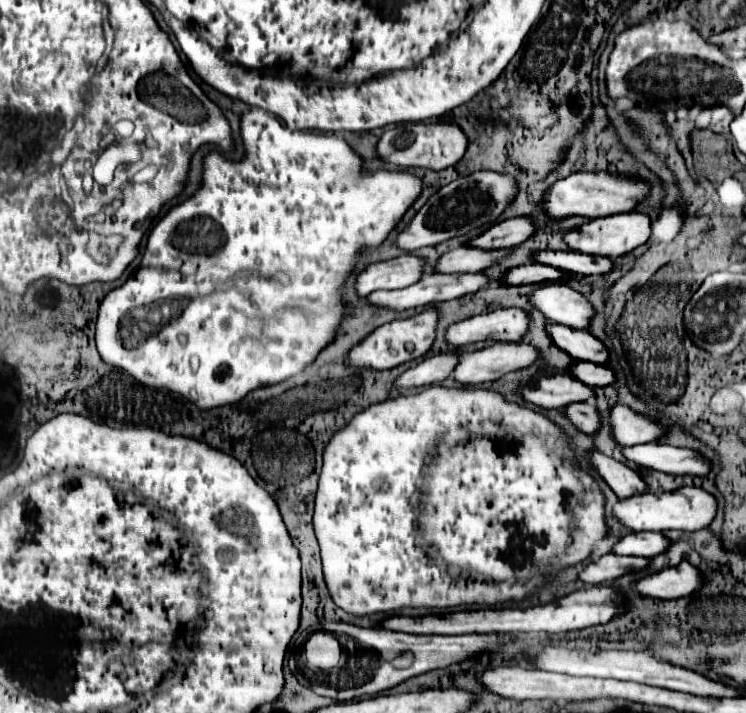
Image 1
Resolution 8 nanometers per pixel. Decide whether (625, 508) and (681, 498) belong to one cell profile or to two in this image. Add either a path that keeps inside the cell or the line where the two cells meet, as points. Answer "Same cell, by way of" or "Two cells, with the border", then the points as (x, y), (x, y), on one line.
Same cell, by way of (642, 517)

